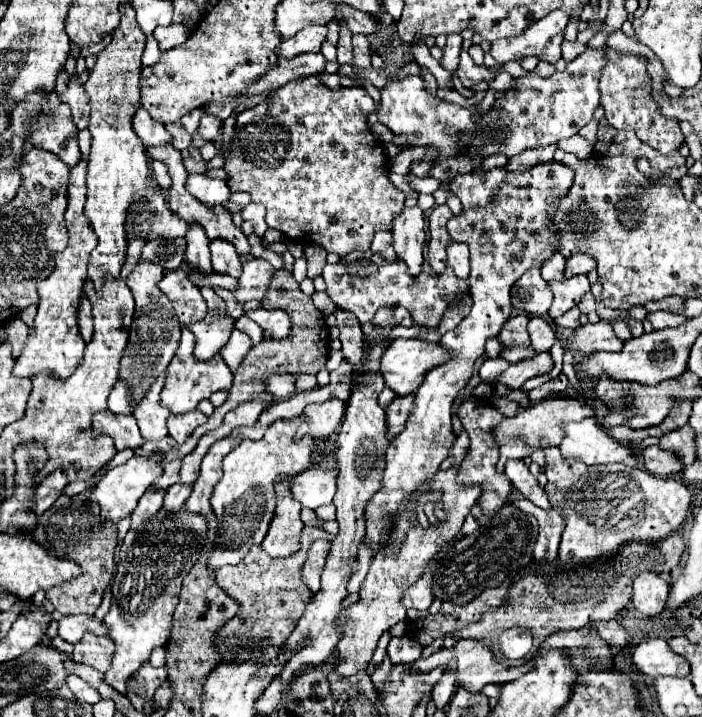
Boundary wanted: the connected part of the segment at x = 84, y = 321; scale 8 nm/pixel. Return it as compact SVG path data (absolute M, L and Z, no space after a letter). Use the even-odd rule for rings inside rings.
M83 299L79 309L79 329L85 343L89 343L93 337L93 315L91 315L91 303L87 299Z

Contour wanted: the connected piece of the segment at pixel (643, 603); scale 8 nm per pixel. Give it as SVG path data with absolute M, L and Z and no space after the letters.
M641 573L633 583L633 605L645 617L657 617L665 609L669 581L657 573Z

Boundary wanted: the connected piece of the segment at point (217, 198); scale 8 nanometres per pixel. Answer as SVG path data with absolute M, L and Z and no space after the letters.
M193 173L187 177L187 191L193 197L197 197L201 203L205 203L207 207L221 205L231 195L231 191L223 179L211 179L211 177L199 175L199 173Z

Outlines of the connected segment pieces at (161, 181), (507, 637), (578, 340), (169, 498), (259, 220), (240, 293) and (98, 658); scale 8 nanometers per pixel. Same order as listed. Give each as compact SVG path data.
M153 161L151 167L153 167L153 179L157 181L157 185L159 185L161 189L169 189L171 179L169 179L169 171L165 169L165 163L161 163L161 161Z
M513 627L499 633L505 659L523 659L531 651L531 633L523 627Z
M599 321L587 323L577 329L569 339L563 339L563 345L583 355L589 355L593 351L617 351L621 349L623 341L615 335L611 321Z
M175 483L173 487L167 489L167 495L165 495L165 507L167 511L177 511L189 497L189 493L193 491L193 485L181 485L181 483Z
M249 203L243 211L241 211L243 219L249 219L253 223L253 231L263 237L263 233L267 231L267 223L265 223L265 207L261 203Z
M251 259L243 265L243 273L239 277L239 289L233 291L239 303L247 303L251 299L263 299L275 269L265 259Z
M85 635L83 641L79 641L75 645L75 651L71 653L73 661L91 665L101 673L109 669L111 657L113 657L113 641L109 637L95 637L95 635Z

